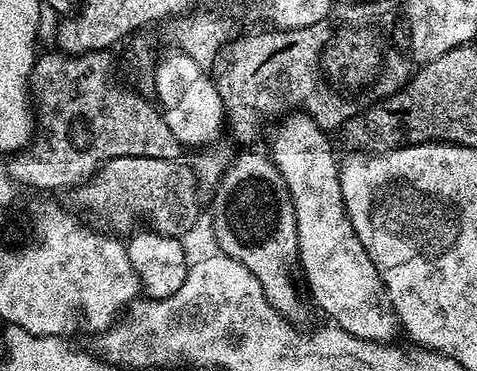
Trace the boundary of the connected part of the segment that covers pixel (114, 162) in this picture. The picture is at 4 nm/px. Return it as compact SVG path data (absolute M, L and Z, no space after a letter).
M113 158L96 170L90 180L79 185L79 200L91 212L96 212L104 220L112 233L130 233L138 220L148 220L150 227L156 232L176 238L186 237L186 232L199 220L199 188L201 180L193 171L190 163L183 164L182 159L166 160L165 158Z

